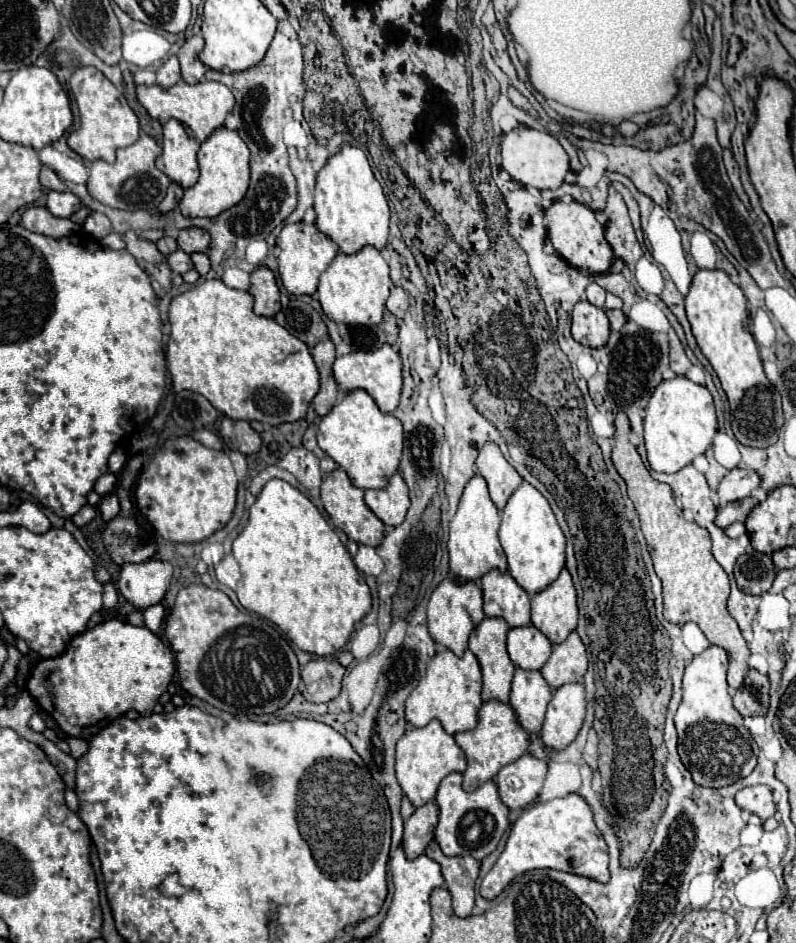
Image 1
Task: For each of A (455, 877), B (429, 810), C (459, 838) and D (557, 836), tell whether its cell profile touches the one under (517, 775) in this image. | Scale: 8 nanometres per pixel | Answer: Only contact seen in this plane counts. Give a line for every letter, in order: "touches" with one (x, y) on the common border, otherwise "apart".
A: apart
B: apart
C: touches (499, 797)
D: touches (527, 806)

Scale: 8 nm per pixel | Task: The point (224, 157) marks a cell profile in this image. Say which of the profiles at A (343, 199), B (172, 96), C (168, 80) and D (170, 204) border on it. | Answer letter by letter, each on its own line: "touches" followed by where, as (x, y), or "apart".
A: apart
B: touches (211, 133)
C: apart
D: touches (180, 199)

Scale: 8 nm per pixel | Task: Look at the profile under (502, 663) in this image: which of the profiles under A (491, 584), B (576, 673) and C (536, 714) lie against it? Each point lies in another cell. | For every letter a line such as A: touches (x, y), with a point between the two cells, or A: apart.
A: touches (501, 619)
B: apart
C: touches (511, 685)

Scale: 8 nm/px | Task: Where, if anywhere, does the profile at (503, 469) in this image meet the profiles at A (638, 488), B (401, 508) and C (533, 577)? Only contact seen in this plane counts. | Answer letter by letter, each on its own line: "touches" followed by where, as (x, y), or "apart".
A: apart
B: apart
C: touches (511, 495)

